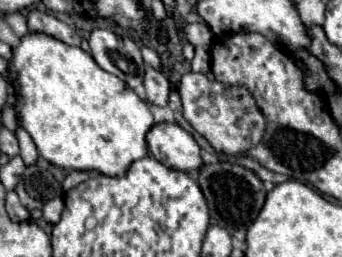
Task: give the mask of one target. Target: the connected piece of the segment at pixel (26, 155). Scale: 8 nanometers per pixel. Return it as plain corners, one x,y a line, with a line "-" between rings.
18,125
18,129
16,129
16,137
18,137
18,143
20,143
20,157
24,159
24,163
26,163
26,165
36,163
36,159
38,159
36,145
32,143
30,135
28,135
20,125

